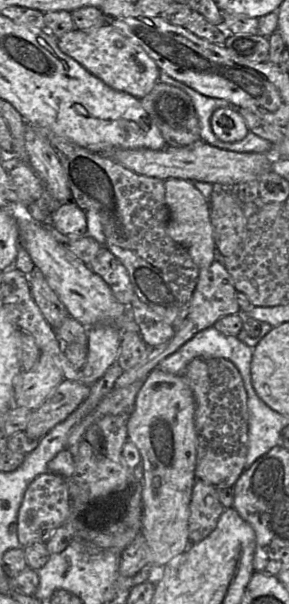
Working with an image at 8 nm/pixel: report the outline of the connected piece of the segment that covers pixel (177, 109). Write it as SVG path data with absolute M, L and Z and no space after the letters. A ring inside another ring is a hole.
M159 81L140 103L160 130L166 146L183 147L201 140L194 105L183 90Z

